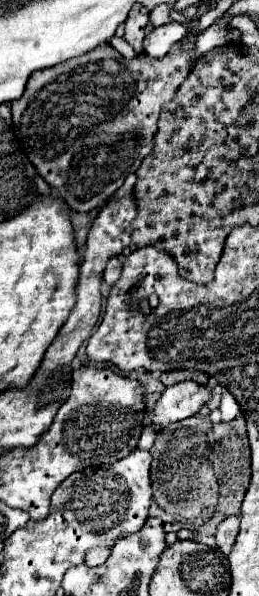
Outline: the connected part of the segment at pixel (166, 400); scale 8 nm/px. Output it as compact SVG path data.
M184 381L178 385L166 387L166 391L158 397L154 409L148 411L150 427L156 431L162 431L170 423L176 423L194 415L208 399L210 399L210 389L194 381Z

